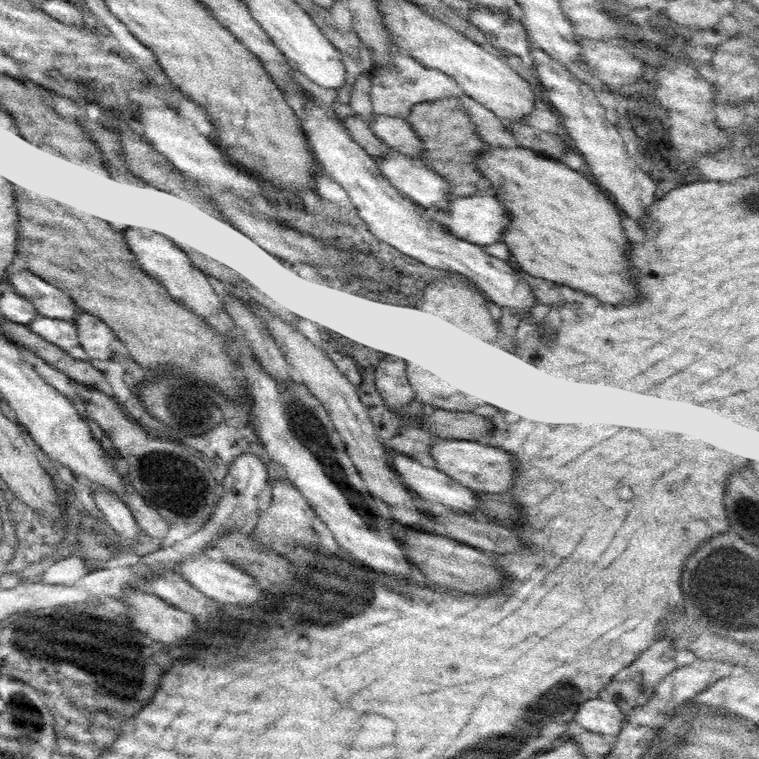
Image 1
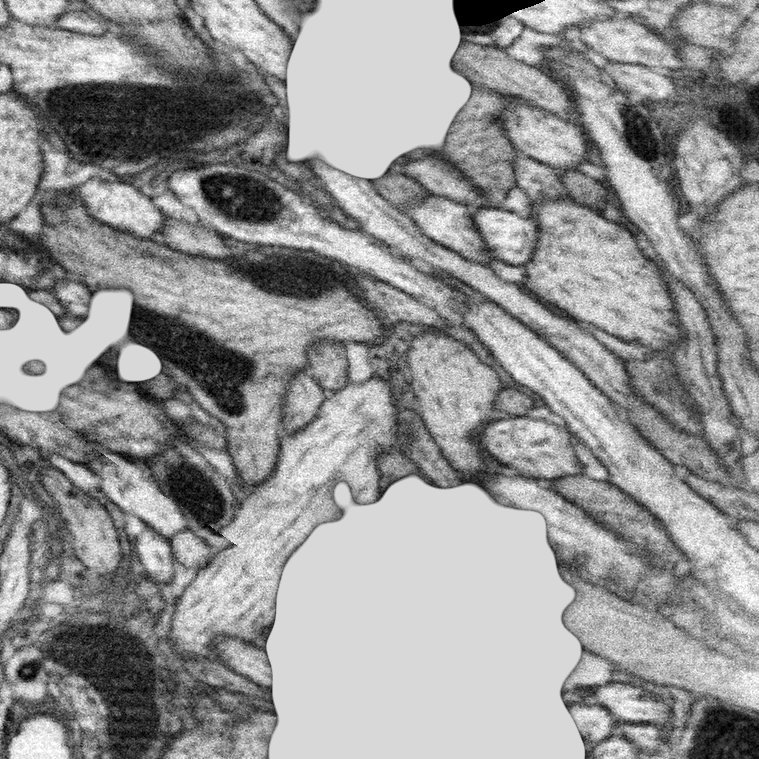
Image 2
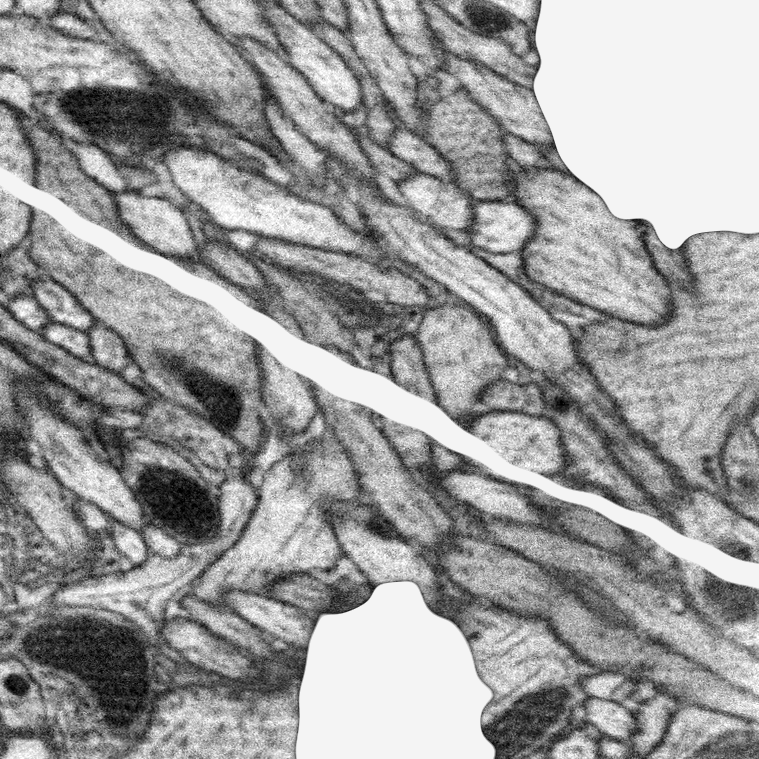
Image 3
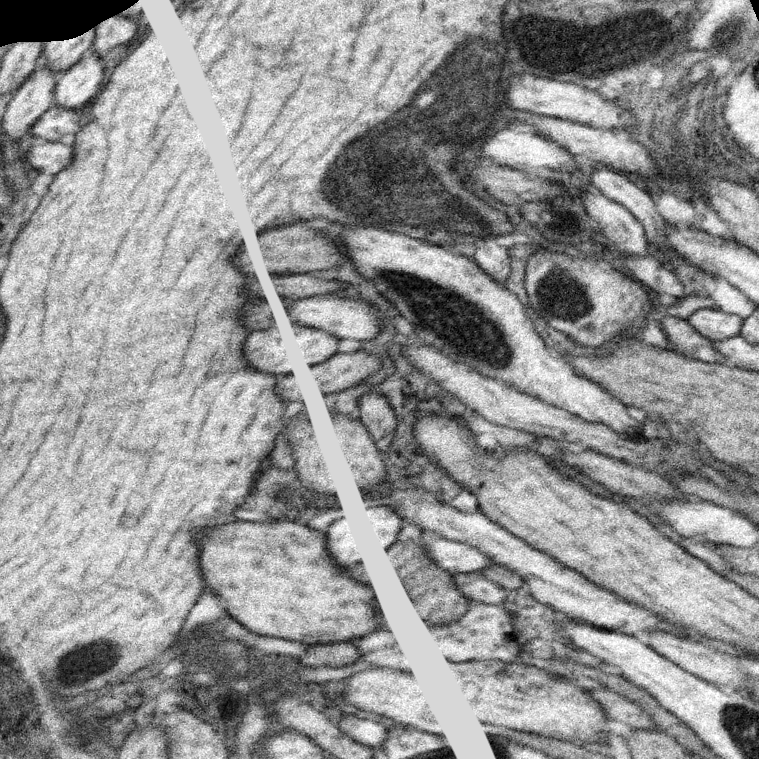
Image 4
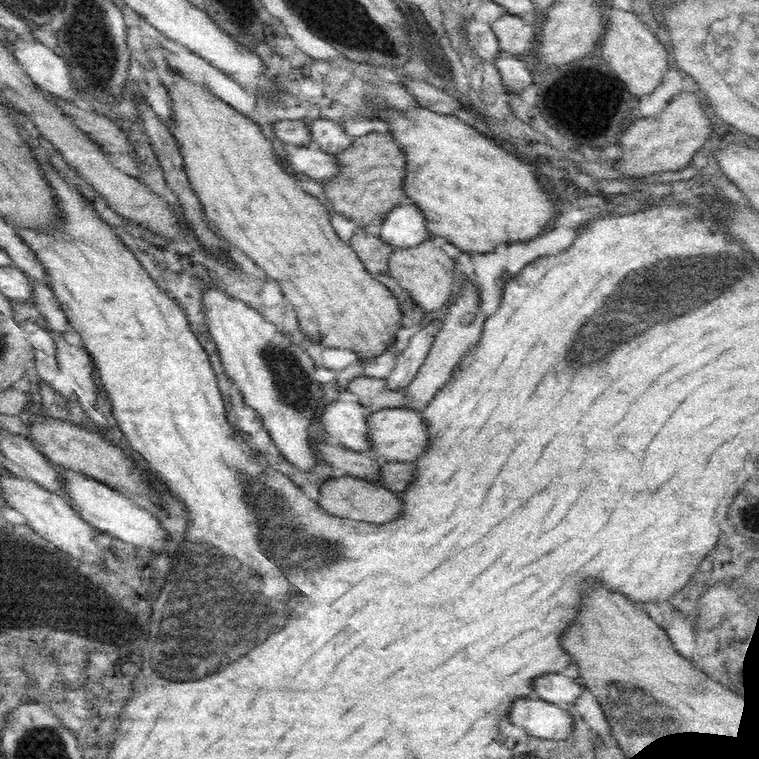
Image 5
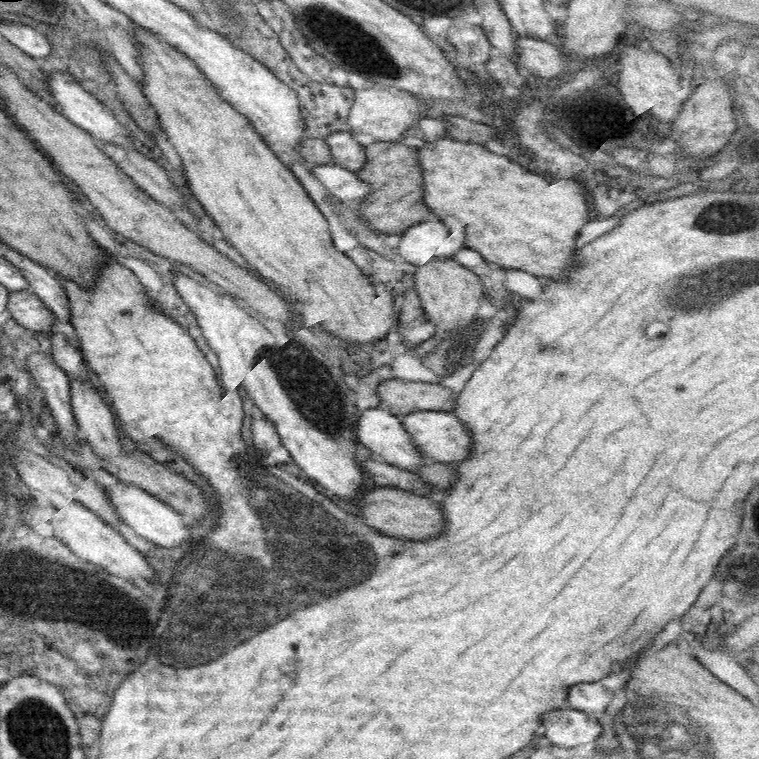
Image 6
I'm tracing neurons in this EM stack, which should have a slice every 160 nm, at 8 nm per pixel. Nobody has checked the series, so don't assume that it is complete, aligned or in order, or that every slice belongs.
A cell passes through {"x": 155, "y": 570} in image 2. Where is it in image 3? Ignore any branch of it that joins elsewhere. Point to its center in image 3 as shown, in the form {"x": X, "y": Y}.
{"x": 129, "y": 542}

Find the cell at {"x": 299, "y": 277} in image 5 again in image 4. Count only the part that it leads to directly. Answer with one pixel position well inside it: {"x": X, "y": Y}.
{"x": 615, "y": 547}

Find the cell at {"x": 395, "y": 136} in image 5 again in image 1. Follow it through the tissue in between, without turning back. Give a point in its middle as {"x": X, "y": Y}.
{"x": 564, "y": 228}

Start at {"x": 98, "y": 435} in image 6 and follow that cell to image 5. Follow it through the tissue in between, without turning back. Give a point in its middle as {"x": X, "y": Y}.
{"x": 74, "y": 370}

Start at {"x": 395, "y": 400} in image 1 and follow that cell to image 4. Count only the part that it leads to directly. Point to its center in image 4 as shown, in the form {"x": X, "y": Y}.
{"x": 377, "y": 415}

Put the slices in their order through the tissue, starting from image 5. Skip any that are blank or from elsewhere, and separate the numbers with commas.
5, 6, 4, 1, 3, 2

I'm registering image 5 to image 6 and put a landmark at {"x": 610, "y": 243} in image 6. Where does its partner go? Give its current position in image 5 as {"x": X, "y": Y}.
{"x": 593, "y": 239}

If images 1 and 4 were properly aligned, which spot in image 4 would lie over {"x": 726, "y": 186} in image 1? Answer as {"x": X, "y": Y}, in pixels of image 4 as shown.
{"x": 111, "y": 675}

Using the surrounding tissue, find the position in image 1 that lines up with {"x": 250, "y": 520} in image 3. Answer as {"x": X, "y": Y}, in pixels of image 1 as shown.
{"x": 256, "y": 511}

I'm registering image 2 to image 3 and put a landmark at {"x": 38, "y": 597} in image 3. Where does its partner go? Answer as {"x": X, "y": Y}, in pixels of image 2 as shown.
{"x": 52, "y": 590}

